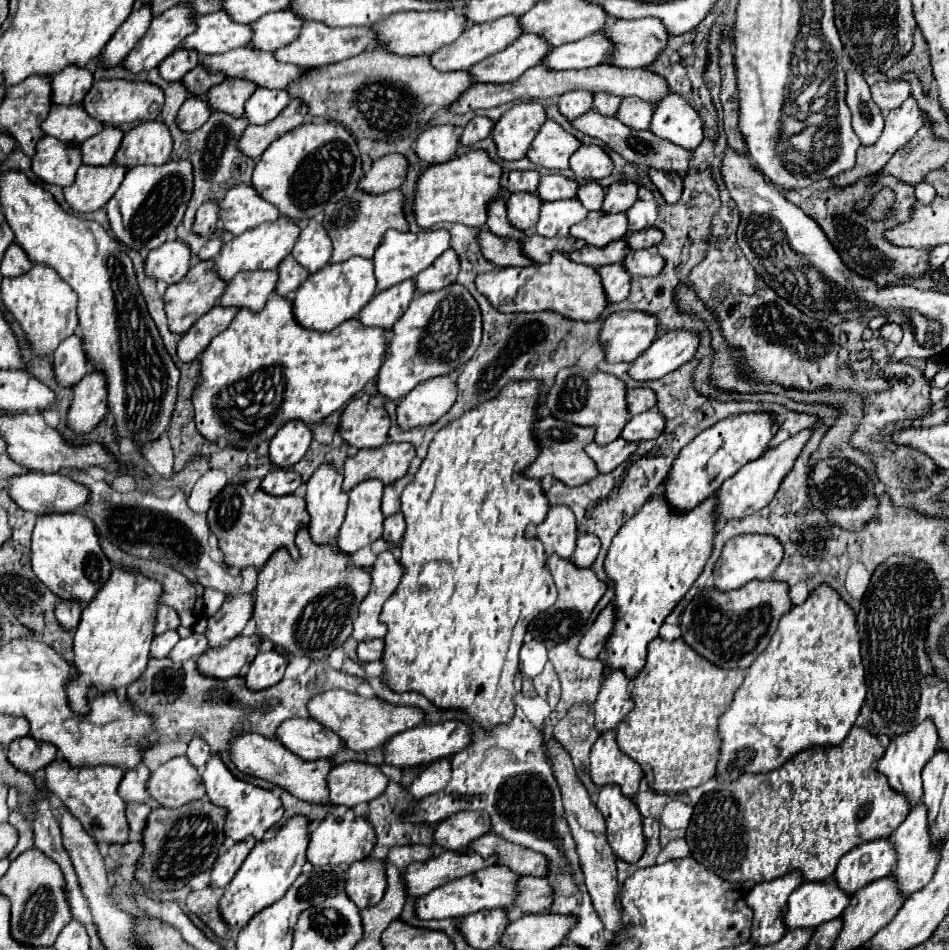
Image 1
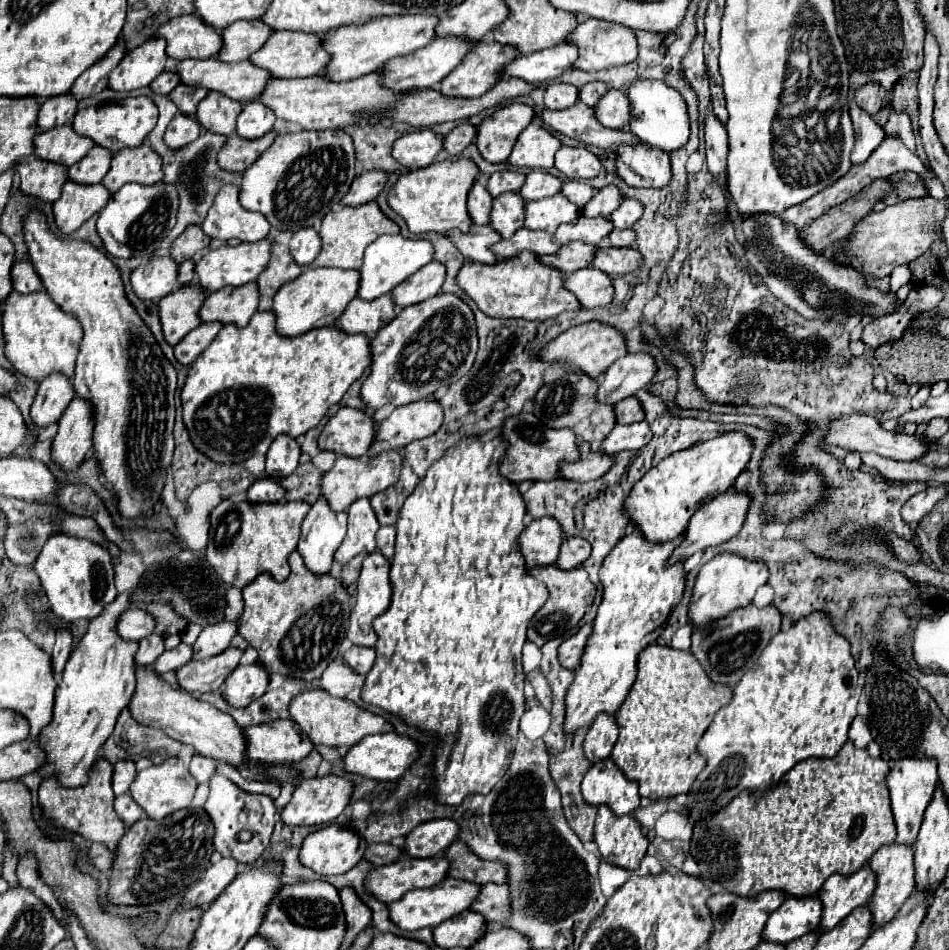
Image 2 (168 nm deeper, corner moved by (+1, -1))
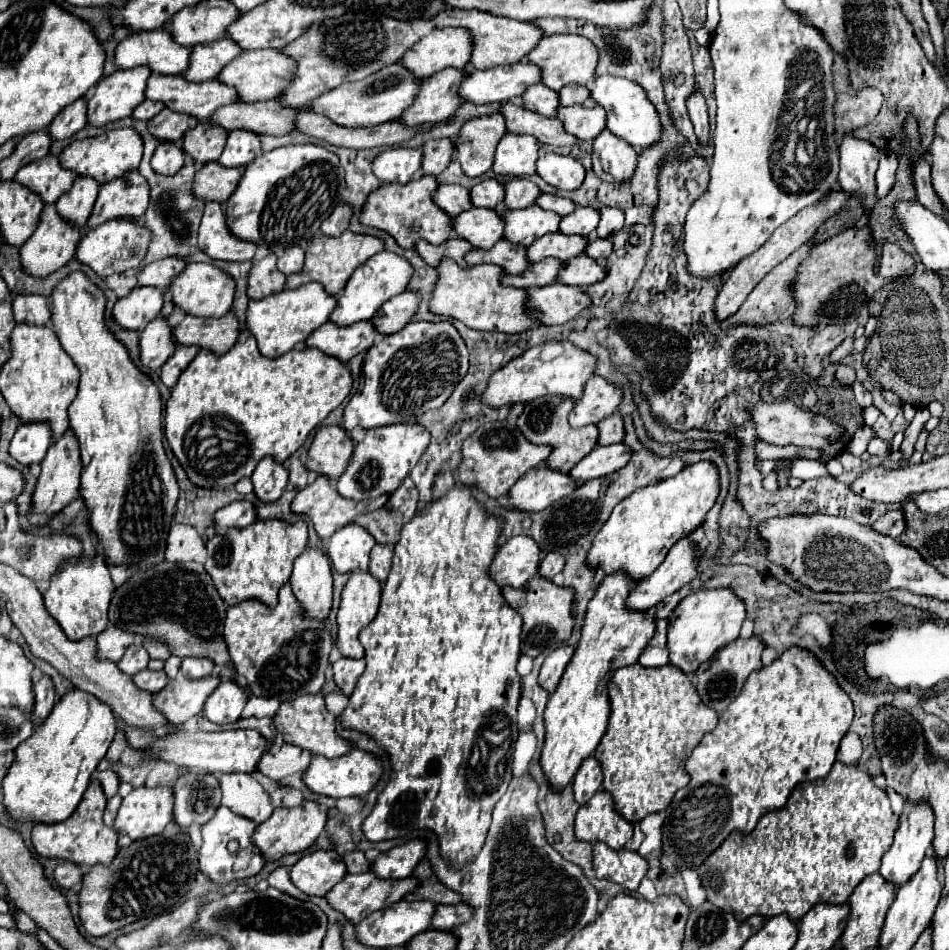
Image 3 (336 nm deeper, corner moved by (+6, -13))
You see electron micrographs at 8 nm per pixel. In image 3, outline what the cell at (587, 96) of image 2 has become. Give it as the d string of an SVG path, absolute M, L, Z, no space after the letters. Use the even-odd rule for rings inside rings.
M566 84L562 86L562 90L558 92L560 96L560 106L572 106L572 104L578 104L578 102L584 102L590 92L586 86L580 86L580 84Z

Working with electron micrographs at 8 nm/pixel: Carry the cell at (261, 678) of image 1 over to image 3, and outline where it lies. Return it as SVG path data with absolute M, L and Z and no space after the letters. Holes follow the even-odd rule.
M222 680L204 704L204 714L214 724L236 722L248 702L246 692L236 682Z

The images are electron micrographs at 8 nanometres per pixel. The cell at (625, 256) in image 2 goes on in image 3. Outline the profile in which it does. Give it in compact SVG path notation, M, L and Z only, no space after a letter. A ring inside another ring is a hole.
M580 254L562 264L556 280L566 286L586 288L592 286L594 282L600 282L604 276L606 276L606 268L600 262L586 258L586 254Z

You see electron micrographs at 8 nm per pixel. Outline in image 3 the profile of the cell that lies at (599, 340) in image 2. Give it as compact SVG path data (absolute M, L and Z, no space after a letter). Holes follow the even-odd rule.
M548 342L542 346L530 348L524 354L512 358L506 366L502 366L500 370L496 370L490 376L488 388L482 394L482 404L492 410L498 410L498 408L510 406L510 404L528 404L546 394L572 398L572 400L578 398L578 394L582 394L582 386L586 384L586 380L592 376L594 368L596 368L596 358L592 354L586 354L584 350L578 350L570 342L564 342L564 352L562 350L561 342ZM538 354L540 354L539 358ZM559 354L560 356L558 356ZM549 359L554 360L542 362L542 360Z

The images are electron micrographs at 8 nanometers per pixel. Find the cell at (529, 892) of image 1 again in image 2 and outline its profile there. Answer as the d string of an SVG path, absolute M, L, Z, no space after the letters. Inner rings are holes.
M485 884L483 898L475 904L475 912L483 914L489 922L507 922L511 916L511 888L507 884Z

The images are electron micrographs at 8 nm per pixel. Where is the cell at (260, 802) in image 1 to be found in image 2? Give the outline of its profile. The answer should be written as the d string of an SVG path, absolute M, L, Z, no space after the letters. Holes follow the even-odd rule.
M215 774L215 778L209 780L209 796L207 796L207 802L203 808L213 820L213 826L215 826L213 846L217 852L221 852L221 856L231 856L231 858L237 858L239 862L255 862L261 856L263 848L267 846L267 842L271 838L271 832L275 826L275 816L277 816L275 802L269 796L243 792L239 786L235 786L225 776ZM241 830L251 830L253 840L239 842L237 834Z

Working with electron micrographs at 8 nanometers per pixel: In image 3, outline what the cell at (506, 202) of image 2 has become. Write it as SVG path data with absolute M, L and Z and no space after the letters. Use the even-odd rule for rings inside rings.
M470 208L450 220L458 238L464 238L474 248L488 250L502 238L502 218L490 208Z

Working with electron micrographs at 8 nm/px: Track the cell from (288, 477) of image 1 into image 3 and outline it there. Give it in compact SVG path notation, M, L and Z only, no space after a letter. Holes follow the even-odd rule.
M236 500L228 506L224 506L222 510L218 510L214 516L214 528L216 534L226 534L230 528L246 528L250 526L256 518L254 518L254 506L246 500Z

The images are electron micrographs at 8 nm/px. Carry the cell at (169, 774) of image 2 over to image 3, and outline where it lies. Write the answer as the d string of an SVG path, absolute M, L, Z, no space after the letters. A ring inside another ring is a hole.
M134 788L122 800L122 806L114 820L114 828L130 836L130 840L158 836L172 820L172 808L174 798L170 798L170 788Z

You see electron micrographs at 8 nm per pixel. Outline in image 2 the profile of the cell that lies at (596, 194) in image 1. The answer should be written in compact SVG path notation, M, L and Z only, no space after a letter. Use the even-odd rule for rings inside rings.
M571 180L571 182L565 182L563 184L563 190L561 194L567 196L573 204L577 204L579 208L583 208L591 198L593 198L593 188L585 182L577 182L577 180Z

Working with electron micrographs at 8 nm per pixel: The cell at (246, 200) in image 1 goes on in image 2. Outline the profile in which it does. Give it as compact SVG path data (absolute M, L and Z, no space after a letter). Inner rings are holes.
M227 184L215 196L215 202L201 228L211 238L255 242L269 234L269 226L271 224L263 214L245 210L239 202L239 188L235 184Z

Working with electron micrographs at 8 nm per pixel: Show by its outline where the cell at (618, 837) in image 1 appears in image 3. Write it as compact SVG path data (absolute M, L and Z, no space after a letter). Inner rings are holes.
M600 842L594 844L594 872L596 878L616 882L634 892L648 872L648 862L638 852L610 850L606 844Z

